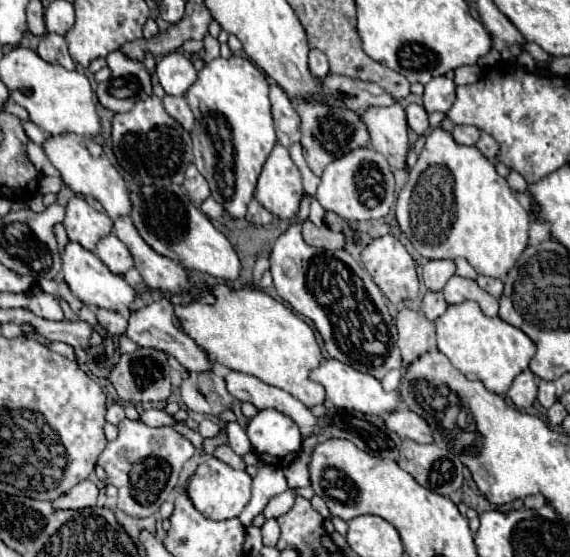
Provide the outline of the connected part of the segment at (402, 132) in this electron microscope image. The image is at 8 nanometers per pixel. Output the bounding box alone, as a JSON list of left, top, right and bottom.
[363,106,409,170]

